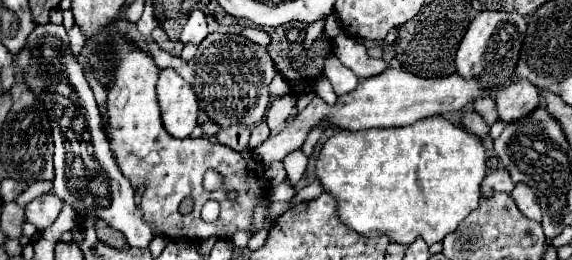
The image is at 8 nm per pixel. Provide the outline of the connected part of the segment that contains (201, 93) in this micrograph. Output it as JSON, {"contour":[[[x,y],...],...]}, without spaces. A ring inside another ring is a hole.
{"contour":[[[210,33],[198,47],[196,57],[188,63],[172,57],[170,53],[158,49],[158,45],[148,37],[148,47],[154,63],[160,69],[174,69],[182,79],[190,83],[198,97],[198,105],[206,115],[218,123],[220,127],[230,125],[246,125],[254,127],[260,123],[266,115],[266,109],[270,107],[270,81],[276,77],[278,69],[268,55],[268,51],[252,41],[248,41],[242,35],[222,35],[222,33]]]}

